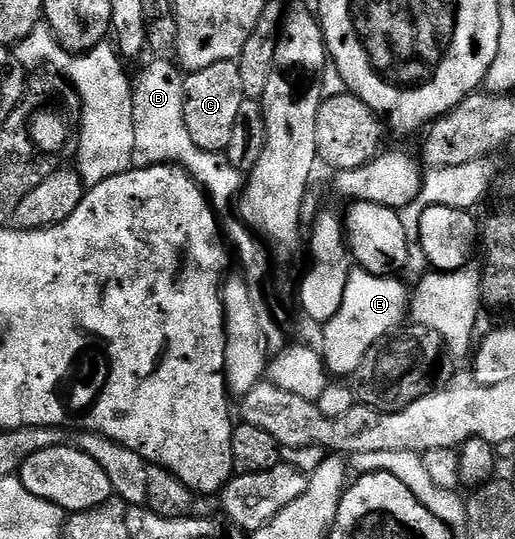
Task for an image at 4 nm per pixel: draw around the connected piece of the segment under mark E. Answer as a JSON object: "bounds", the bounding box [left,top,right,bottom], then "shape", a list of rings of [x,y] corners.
{"bounds":[320,267,411,377],"shape":[[[355,267],[354,273],[346,276],[346,289],[340,302],[340,310],[331,320],[325,321],[320,353],[331,377],[350,376],[357,373],[364,354],[380,342],[380,338],[391,335],[403,327],[408,316],[411,293],[401,284],[401,279],[392,276],[377,276]]]}

